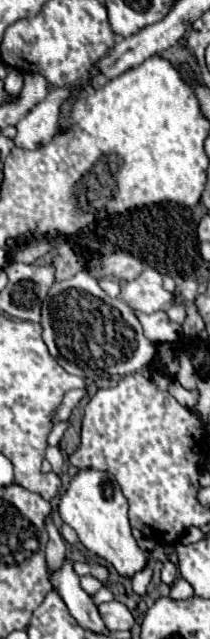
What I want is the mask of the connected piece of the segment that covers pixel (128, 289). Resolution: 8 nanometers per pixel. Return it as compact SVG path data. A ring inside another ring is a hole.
M147 267L137 279L127 281L121 287L121 299L133 309L139 309L143 313L155 313L169 309L175 297L163 287L163 277L155 269Z

